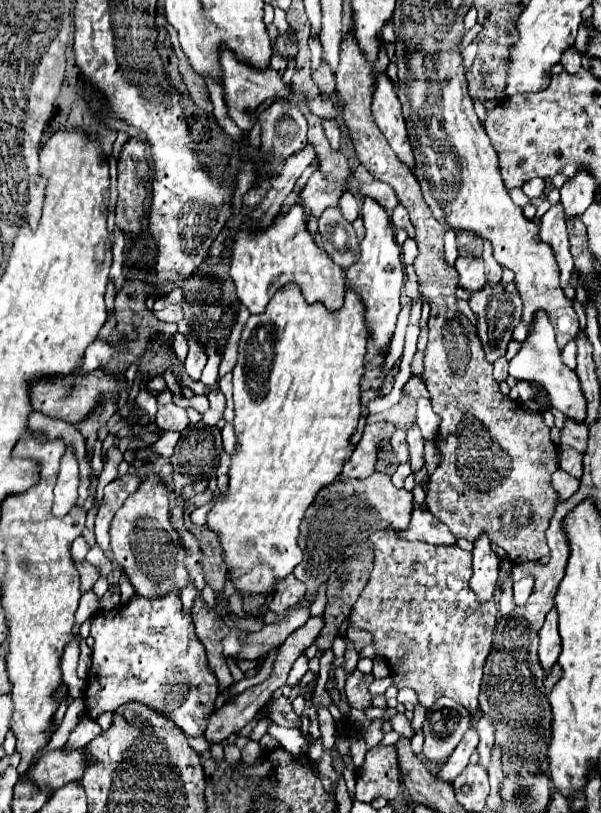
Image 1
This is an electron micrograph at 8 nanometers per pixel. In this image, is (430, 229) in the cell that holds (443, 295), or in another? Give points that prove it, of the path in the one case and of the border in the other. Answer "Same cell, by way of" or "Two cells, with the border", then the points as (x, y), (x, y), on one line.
Same cell, by way of (436, 249)

